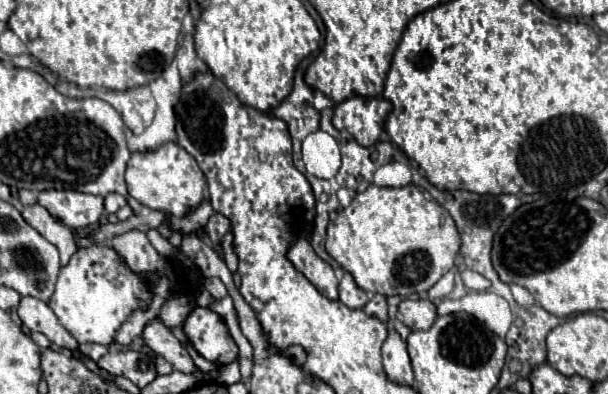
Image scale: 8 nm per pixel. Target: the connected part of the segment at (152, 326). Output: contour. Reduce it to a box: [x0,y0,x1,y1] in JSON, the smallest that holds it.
[143,320,199,374]

